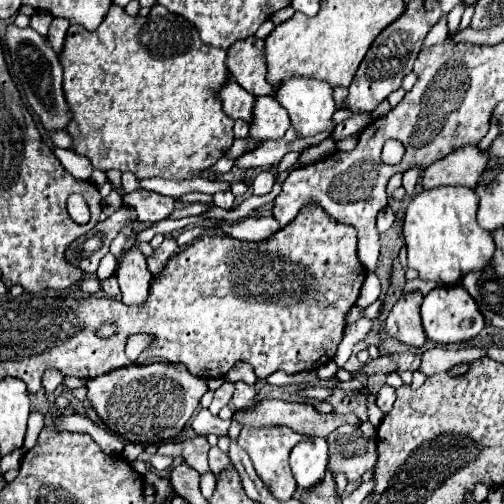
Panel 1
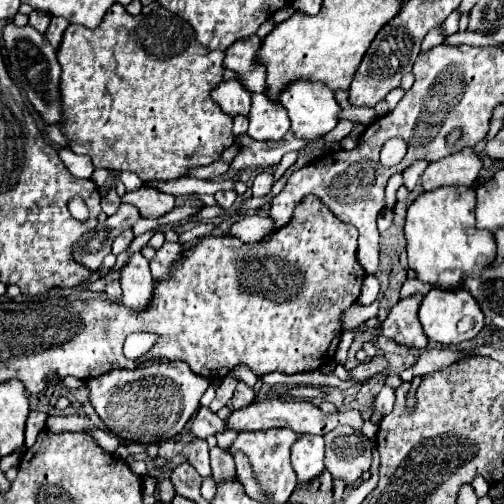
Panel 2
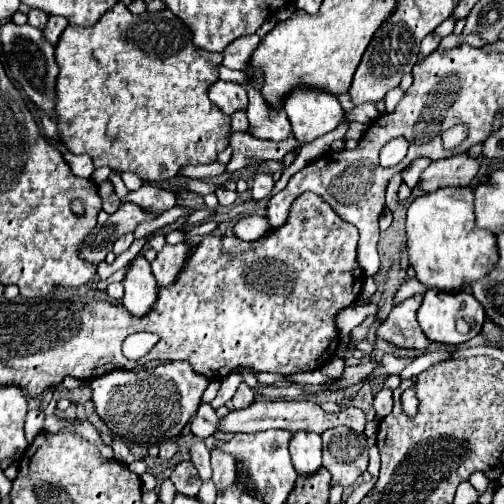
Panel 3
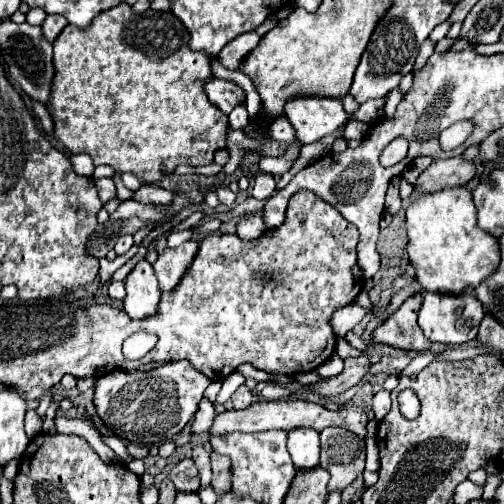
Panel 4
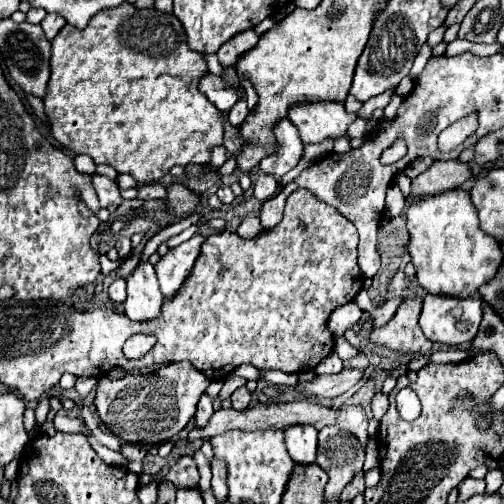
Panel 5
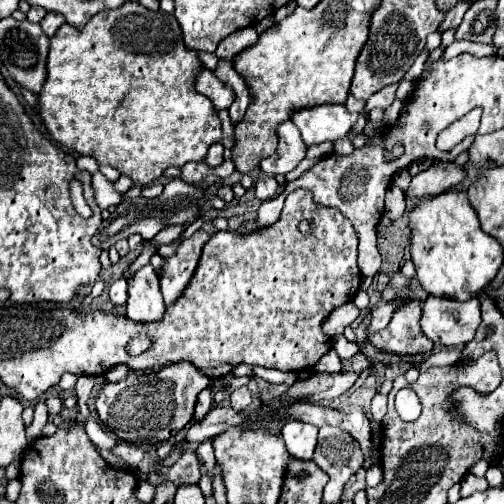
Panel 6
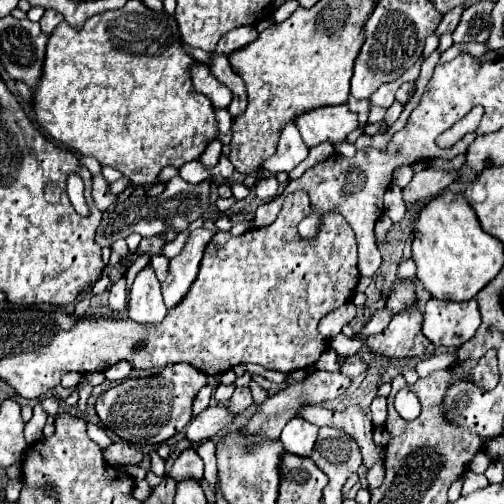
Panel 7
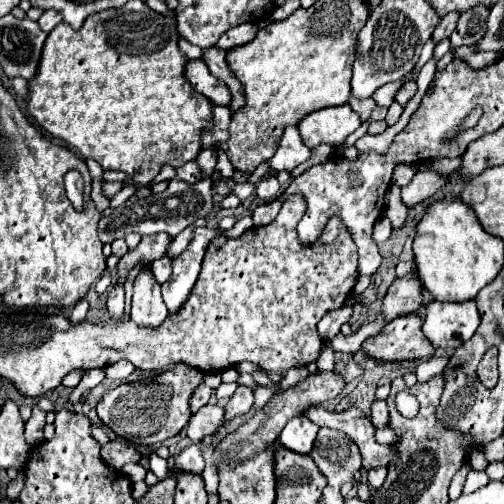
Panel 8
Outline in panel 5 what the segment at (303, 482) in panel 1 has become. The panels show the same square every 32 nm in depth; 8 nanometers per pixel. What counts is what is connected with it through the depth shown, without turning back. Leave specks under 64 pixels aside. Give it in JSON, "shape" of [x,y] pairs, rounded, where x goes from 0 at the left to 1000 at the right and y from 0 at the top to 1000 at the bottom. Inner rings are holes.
{"shape":[[[579,845],[567,849],[567,889],[587,921],[619,921],[627,917],[631,889],[631,853],[619,845]]]}

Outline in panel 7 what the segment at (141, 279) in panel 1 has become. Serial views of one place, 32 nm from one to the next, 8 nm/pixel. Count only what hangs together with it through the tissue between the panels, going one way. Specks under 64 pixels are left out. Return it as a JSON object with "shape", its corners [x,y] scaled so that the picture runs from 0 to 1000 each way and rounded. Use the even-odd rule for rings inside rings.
{"shape":[[[294,524],[274,540],[258,571],[254,631],[274,643],[317,643],[333,613],[317,583],[317,560]]]}

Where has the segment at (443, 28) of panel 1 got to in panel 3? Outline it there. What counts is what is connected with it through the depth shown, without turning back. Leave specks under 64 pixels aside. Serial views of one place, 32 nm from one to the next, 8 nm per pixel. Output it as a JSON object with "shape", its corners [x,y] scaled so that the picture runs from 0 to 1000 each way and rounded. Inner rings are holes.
{"shape":[[[859,65],[849,67],[835,85],[831,115],[843,115],[855,107],[871,89],[873,77],[863,77]]]}

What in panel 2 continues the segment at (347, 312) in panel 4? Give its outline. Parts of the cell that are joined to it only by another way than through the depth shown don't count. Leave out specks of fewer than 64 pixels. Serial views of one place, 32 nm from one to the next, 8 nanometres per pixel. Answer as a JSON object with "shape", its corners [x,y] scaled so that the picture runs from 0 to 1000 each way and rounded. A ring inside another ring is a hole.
{"shape":[[[750,599],[734,603],[734,607],[714,607],[714,603],[698,603],[683,623],[679,623],[679,647],[683,655],[694,655],[702,647],[710,647],[714,639],[730,635],[730,631],[746,631],[750,623]]]}

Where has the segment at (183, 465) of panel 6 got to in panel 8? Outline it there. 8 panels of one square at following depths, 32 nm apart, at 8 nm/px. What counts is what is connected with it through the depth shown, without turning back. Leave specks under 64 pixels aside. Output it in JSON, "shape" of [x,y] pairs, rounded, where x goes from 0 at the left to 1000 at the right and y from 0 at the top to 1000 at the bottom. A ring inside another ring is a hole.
{"shape":[[[413,865],[397,881],[381,881],[369,893],[361,893],[361,901],[349,909],[341,940],[353,940],[353,933],[357,937],[377,937],[377,940],[401,940],[401,933],[405,933],[405,909],[397,901],[397,889],[417,881],[417,877],[421,877],[421,865]]]}

